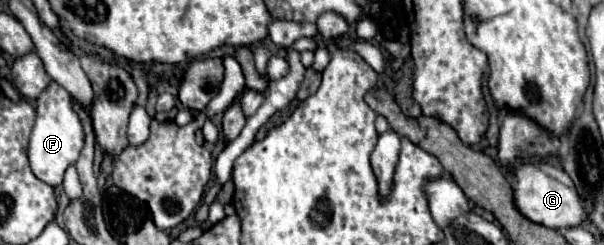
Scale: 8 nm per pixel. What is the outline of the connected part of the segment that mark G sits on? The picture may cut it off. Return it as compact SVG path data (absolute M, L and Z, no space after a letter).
M534 163L518 167L514 181L514 201L522 215L550 229L580 227L588 219L586 209L582 209L582 199L574 189L574 181L570 181L570 175L564 169L554 167L550 163Z

